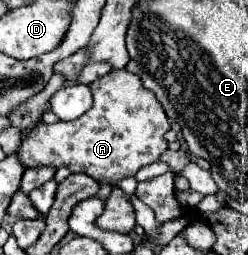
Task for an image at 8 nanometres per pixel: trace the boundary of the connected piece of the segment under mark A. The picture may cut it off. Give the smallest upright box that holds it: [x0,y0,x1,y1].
[18,68,170,186]

